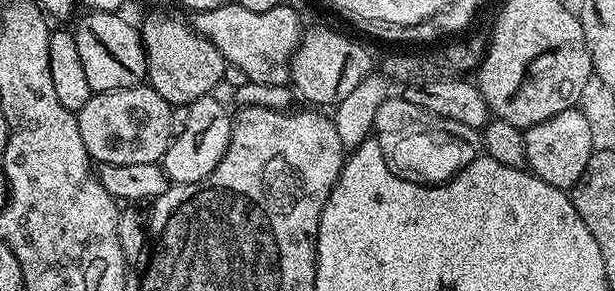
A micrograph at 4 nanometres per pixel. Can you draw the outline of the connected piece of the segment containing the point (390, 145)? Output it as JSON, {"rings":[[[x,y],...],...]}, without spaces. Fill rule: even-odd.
{"rings":[[[402,95],[394,96],[383,100],[381,106],[377,106],[373,125],[373,138],[379,143],[381,154],[393,174],[412,180],[414,184],[445,184],[484,151],[483,137],[476,129],[465,126],[462,122],[453,122],[453,118],[441,118],[429,110],[421,110],[421,106],[413,106],[413,102],[409,102]]]}

